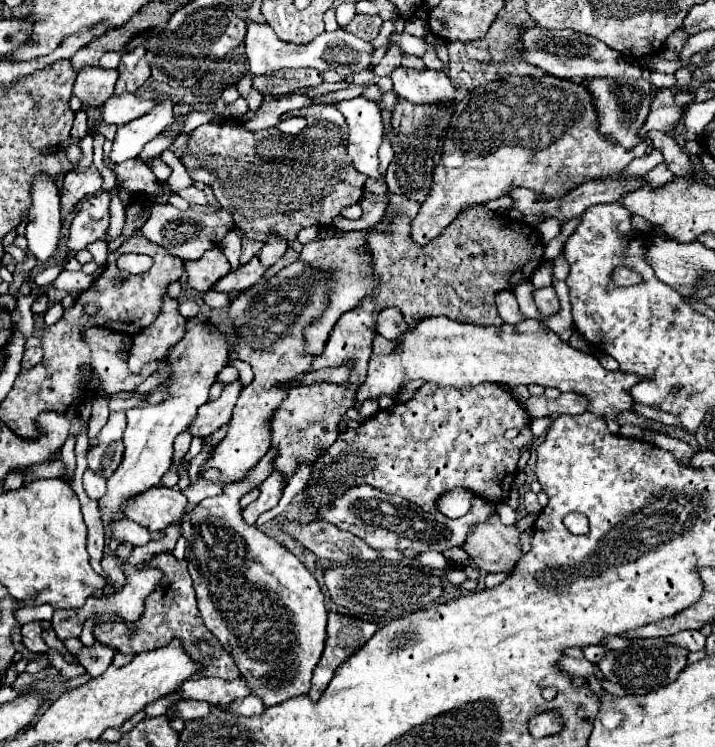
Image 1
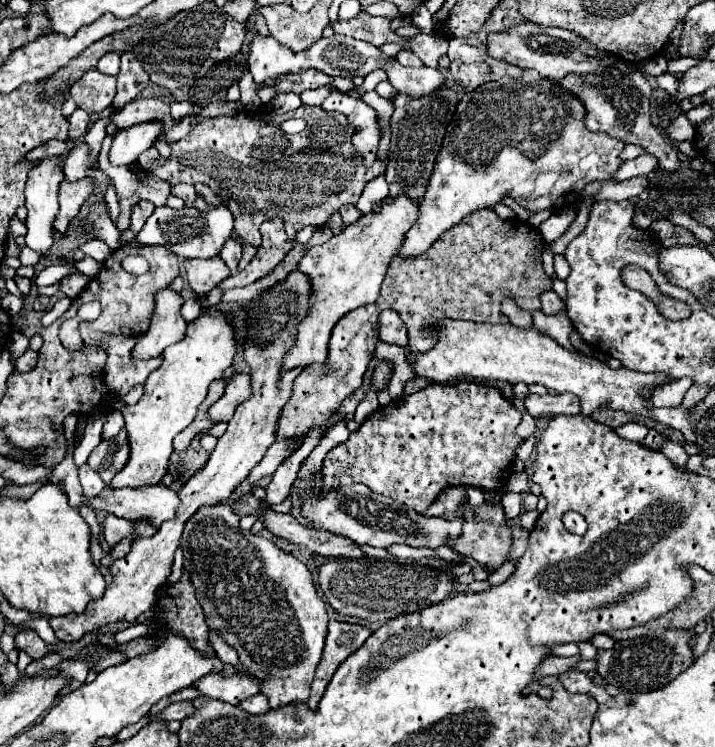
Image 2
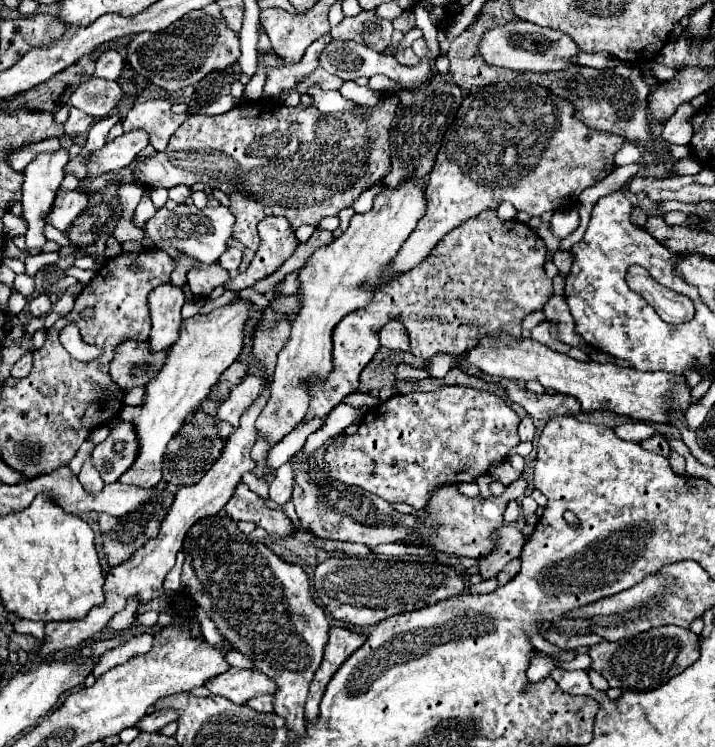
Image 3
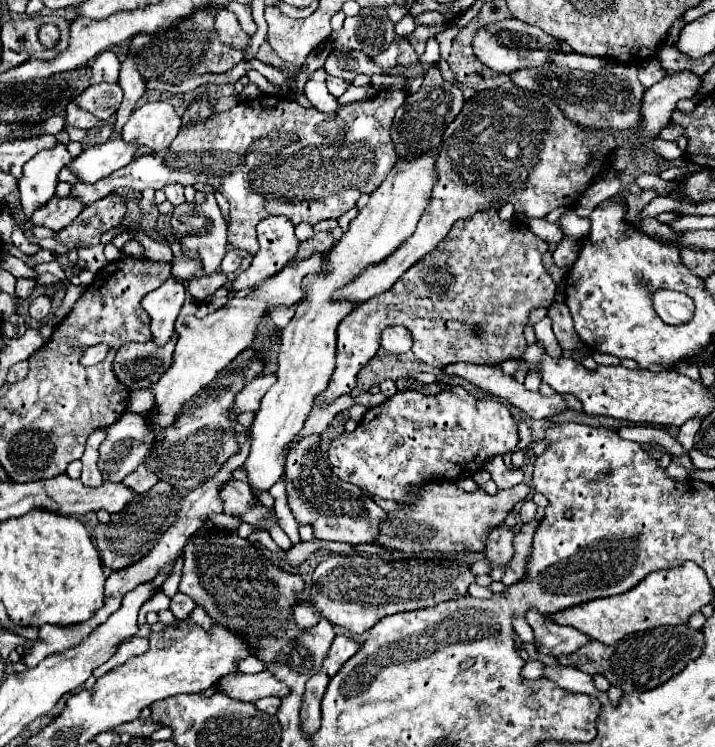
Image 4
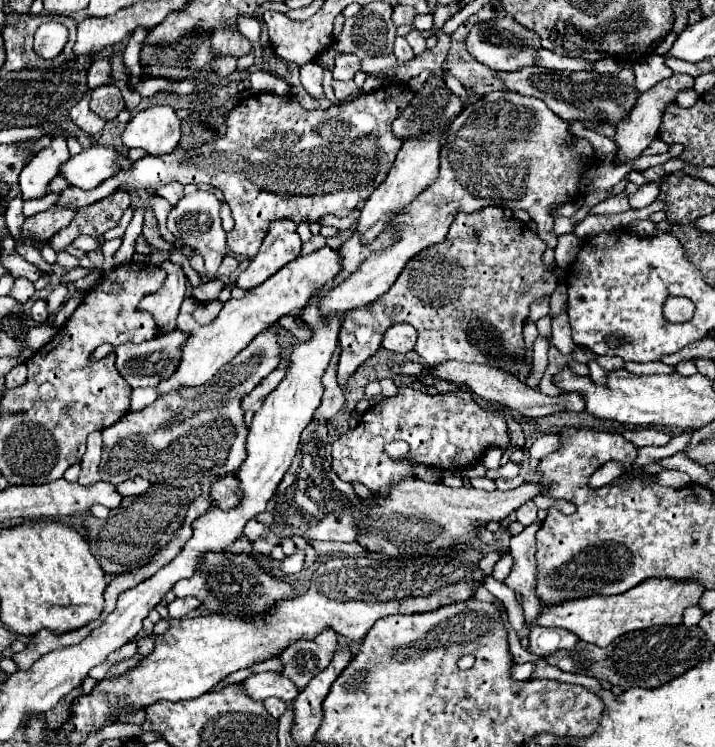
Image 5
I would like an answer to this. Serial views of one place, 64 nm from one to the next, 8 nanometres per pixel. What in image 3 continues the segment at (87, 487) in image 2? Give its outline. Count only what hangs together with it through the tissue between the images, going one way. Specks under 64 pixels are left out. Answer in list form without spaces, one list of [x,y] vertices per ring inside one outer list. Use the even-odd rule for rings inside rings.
[[[90,458],[84,462],[82,472],[78,474],[78,480],[80,480],[80,484],[82,484],[88,492],[98,492],[98,490],[102,490],[102,486],[104,486],[100,474],[98,474],[96,468],[90,464]]]

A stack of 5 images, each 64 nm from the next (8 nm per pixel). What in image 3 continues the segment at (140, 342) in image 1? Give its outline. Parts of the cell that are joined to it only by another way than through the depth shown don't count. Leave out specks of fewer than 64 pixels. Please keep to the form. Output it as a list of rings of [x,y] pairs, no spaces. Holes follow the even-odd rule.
[[[162,284],[150,292],[148,310],[152,318],[152,334],[150,334],[152,352],[166,350],[178,340],[182,304],[184,304],[184,292],[178,286]]]

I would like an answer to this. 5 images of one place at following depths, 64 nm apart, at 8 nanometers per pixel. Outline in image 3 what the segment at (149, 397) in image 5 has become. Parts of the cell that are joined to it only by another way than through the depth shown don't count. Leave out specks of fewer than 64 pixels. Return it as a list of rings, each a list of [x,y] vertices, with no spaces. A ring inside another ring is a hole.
[[[134,388],[134,390],[126,392],[124,404],[126,406],[142,406],[144,404],[144,398],[146,398],[146,390],[144,388]]]

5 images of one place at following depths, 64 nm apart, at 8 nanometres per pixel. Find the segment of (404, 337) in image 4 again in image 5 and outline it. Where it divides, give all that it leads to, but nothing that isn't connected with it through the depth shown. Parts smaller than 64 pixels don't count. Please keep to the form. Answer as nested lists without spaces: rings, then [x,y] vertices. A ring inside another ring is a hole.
[[[396,324],[396,326],[390,326],[384,334],[384,340],[382,340],[382,346],[386,350],[392,350],[392,352],[410,352],[414,350],[416,346],[416,330],[410,326],[410,324]]]

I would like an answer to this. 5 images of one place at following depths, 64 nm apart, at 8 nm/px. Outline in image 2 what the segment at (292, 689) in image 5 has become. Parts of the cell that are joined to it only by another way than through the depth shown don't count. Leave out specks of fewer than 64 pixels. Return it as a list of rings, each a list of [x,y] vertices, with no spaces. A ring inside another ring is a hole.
[[[240,670],[234,676],[220,676],[220,674],[204,676],[194,686],[202,692],[202,696],[216,698],[230,704],[240,704],[240,700],[260,694],[260,680]]]

